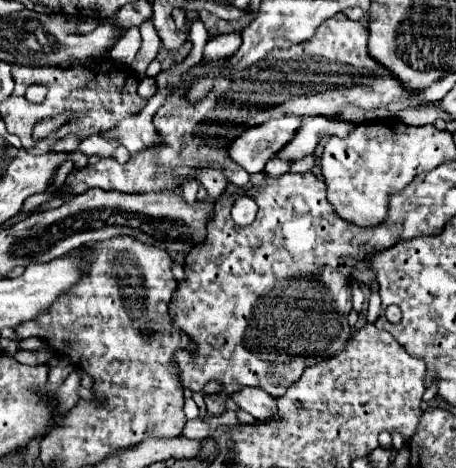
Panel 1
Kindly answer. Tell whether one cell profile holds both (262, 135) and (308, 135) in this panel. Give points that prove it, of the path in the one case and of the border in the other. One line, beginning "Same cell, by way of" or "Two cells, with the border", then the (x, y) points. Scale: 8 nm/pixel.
Two cells, with the border (277, 156), (288, 143), (292, 142), (292, 139), (294, 139), (302, 126), (302, 119)

